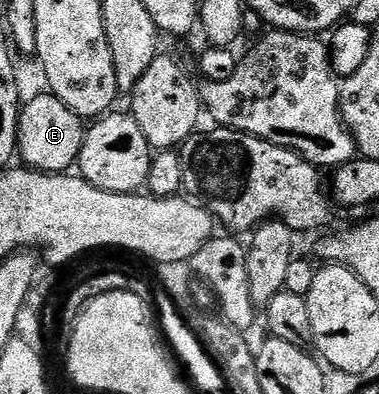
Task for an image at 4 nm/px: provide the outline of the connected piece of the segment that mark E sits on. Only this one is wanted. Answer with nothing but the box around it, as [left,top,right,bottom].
[17,93,87,174]

